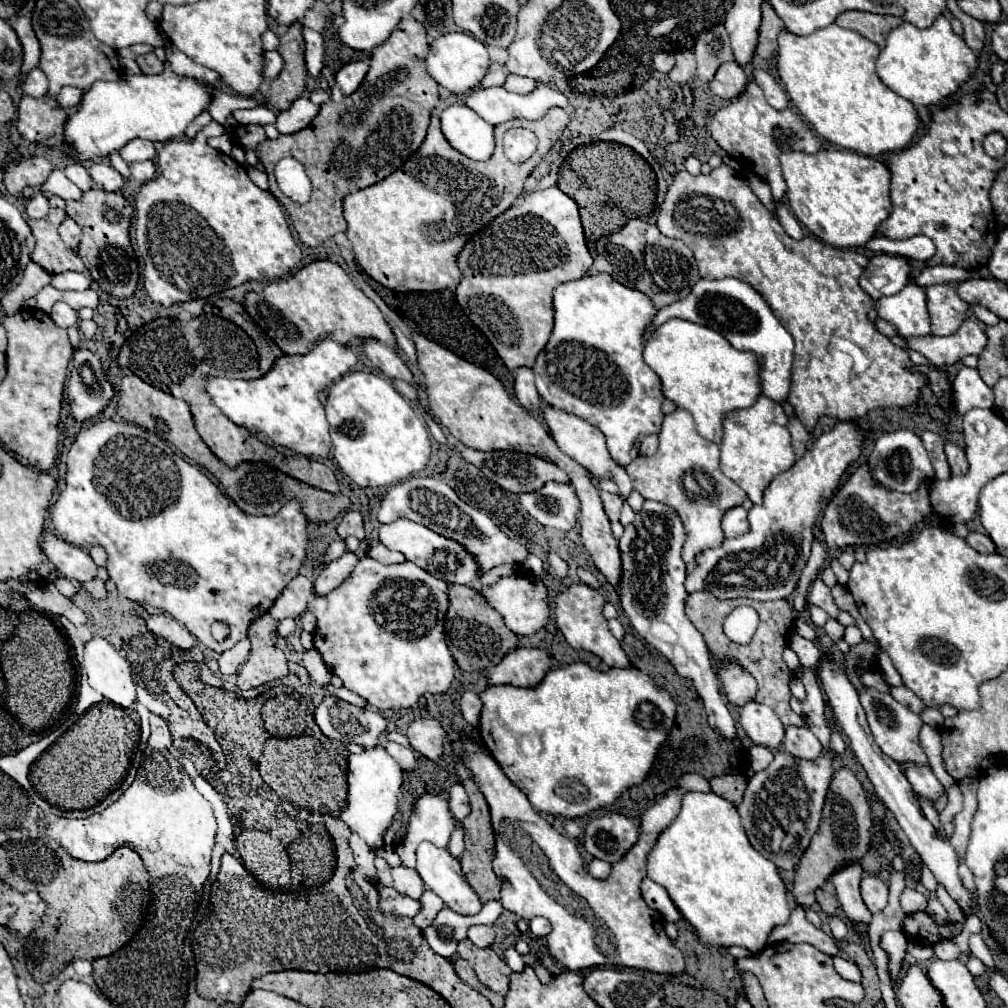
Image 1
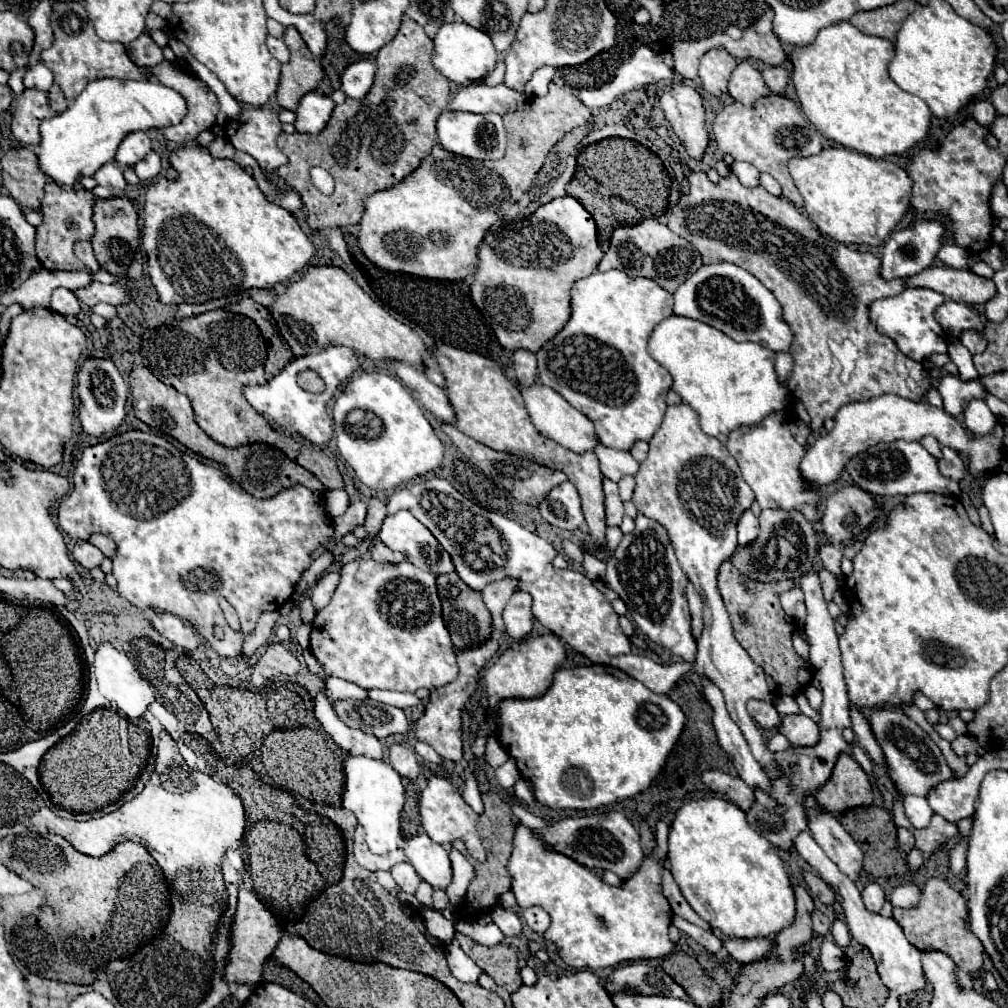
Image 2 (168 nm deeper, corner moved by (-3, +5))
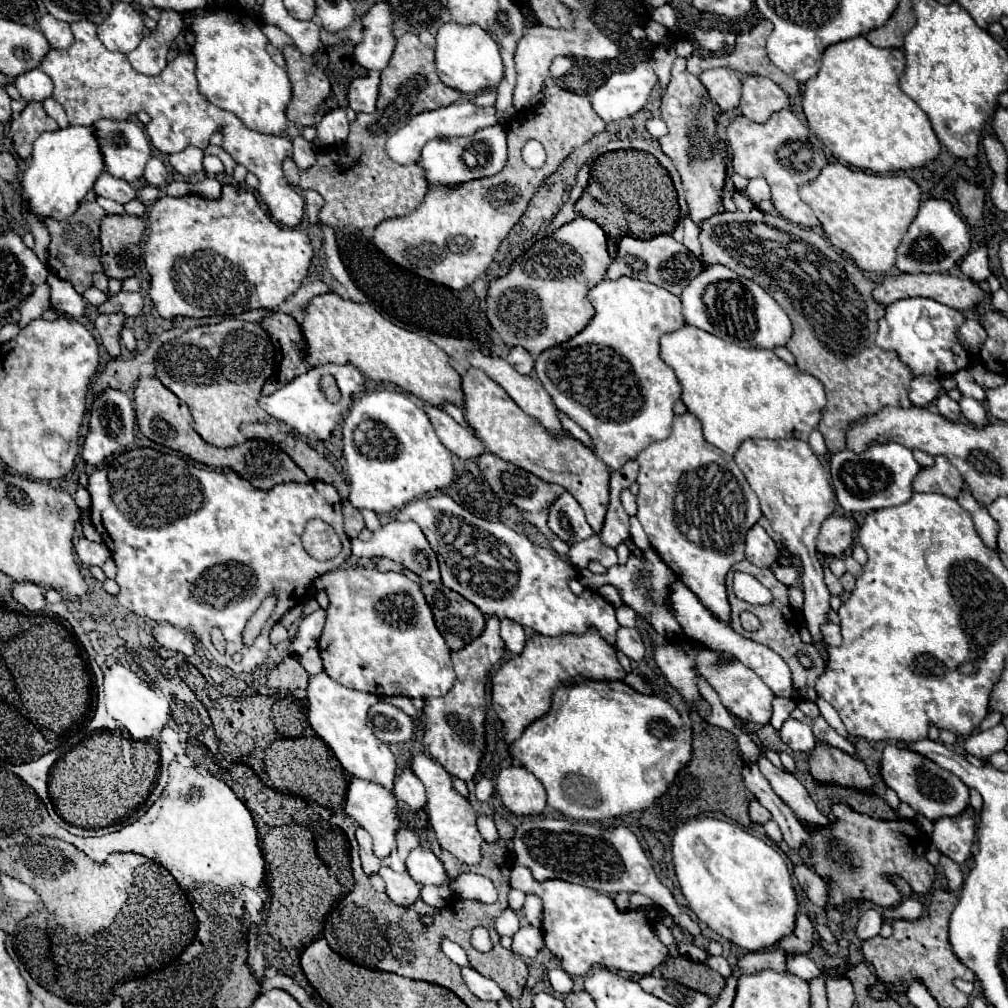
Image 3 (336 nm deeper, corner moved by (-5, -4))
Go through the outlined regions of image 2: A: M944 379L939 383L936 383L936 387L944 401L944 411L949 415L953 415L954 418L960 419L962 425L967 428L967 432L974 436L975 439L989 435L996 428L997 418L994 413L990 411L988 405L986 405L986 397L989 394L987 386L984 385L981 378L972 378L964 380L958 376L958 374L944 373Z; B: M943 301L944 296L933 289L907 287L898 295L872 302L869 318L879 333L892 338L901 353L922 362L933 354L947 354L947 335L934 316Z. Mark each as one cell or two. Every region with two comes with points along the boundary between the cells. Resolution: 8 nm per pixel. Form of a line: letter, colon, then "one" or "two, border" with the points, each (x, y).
A: two, border (984, 402), (980, 399), (971, 400), (965, 406), (961, 418)
B: one

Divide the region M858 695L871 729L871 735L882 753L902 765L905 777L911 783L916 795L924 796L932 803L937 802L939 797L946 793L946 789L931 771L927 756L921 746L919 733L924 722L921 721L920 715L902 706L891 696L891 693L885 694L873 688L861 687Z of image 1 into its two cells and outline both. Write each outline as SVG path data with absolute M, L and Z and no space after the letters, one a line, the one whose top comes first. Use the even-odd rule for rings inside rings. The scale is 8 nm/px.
M861 687L858 695L871 729L871 735L873 735L877 746L881 748L882 753L885 753L899 765L910 763L930 767L919 738L919 733L924 724L920 715L914 714L909 708L902 706L891 696L891 693L885 694L873 688Z
M908 763L902 765L902 769L916 795L924 796L930 802L935 803L941 795L946 793L945 787L933 774L931 767Z

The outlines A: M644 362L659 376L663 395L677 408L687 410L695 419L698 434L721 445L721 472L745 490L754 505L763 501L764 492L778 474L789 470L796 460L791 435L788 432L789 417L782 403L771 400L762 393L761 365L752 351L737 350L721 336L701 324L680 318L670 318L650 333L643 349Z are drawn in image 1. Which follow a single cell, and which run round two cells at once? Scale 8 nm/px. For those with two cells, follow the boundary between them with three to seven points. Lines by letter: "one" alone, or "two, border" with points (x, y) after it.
A: two, border (761, 392), (751, 405), (743, 409), (733, 410), (725, 417), (722, 423), (721, 444)

